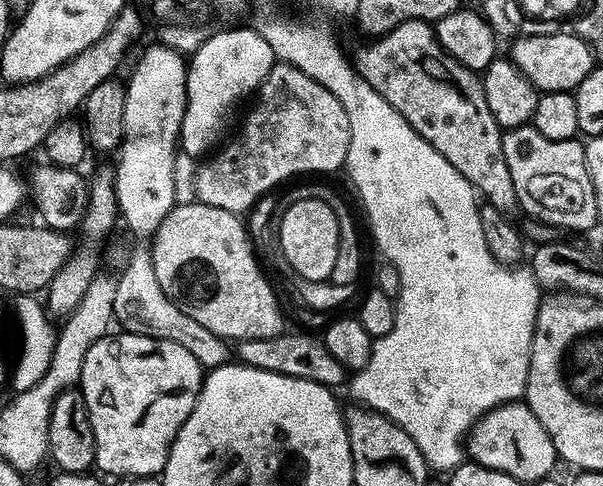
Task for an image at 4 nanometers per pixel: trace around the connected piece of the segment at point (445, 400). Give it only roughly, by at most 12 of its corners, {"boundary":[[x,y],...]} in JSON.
{"boundary":[[330,30],[258,31],[350,119],[402,291],[353,398],[457,469],[528,387],[542,300]]}

